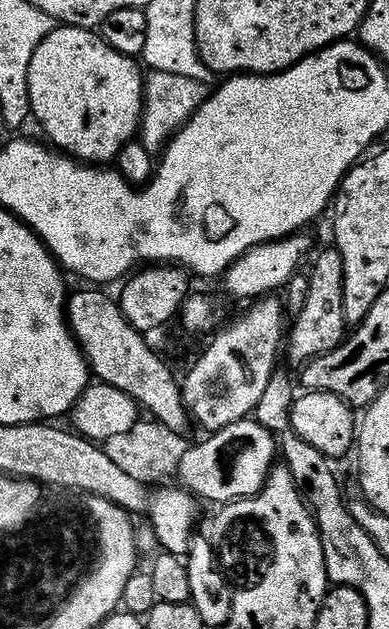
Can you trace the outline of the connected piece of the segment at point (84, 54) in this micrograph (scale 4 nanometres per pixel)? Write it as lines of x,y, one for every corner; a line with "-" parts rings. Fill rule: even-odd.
55,26
36,46
28,66
28,98
33,119
55,149
71,158
102,166
113,161
124,145
135,139
138,121
142,119
143,69
133,56
112,50
97,31
73,26

